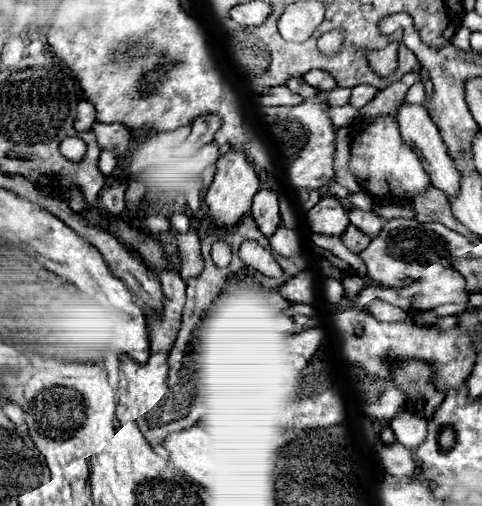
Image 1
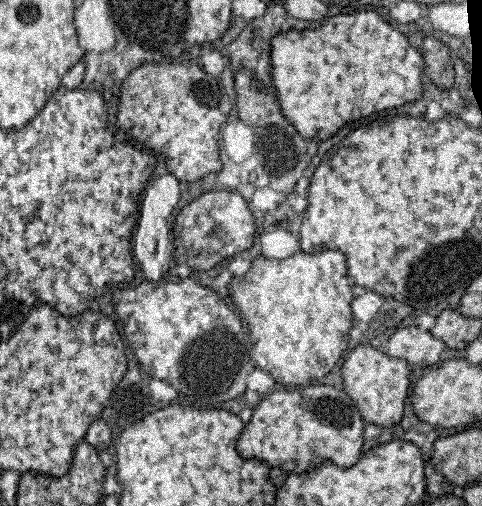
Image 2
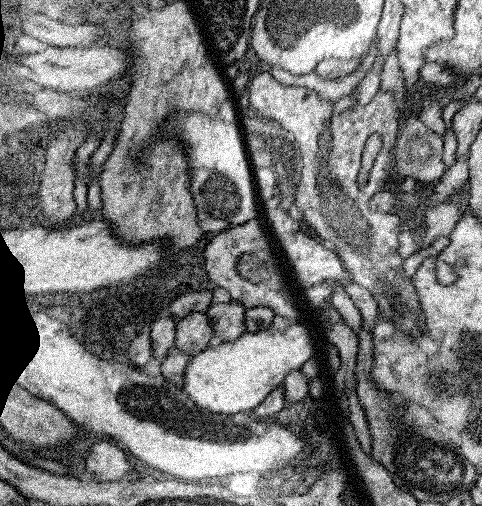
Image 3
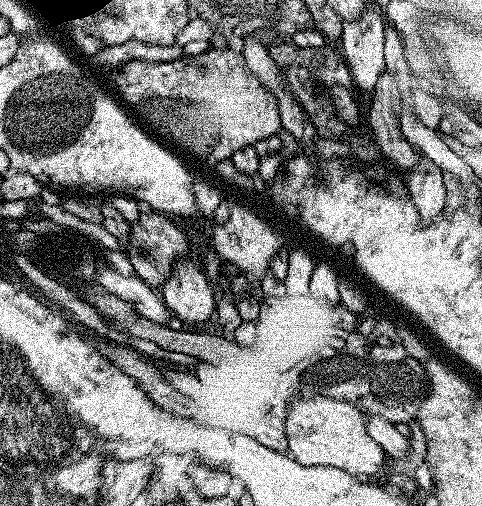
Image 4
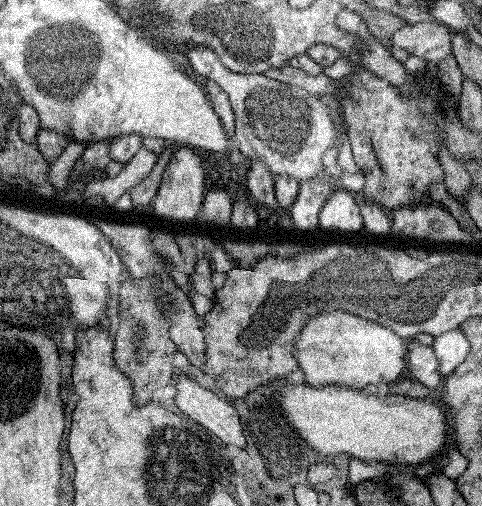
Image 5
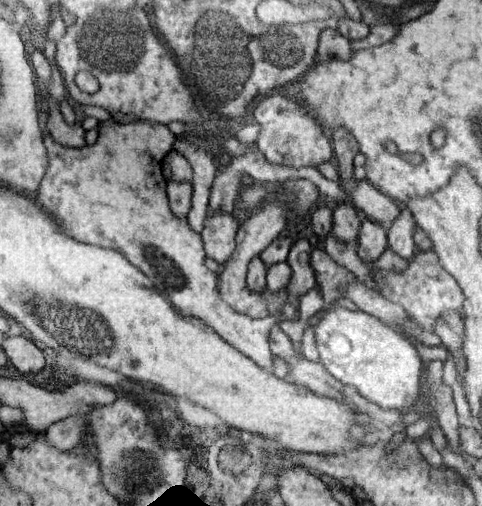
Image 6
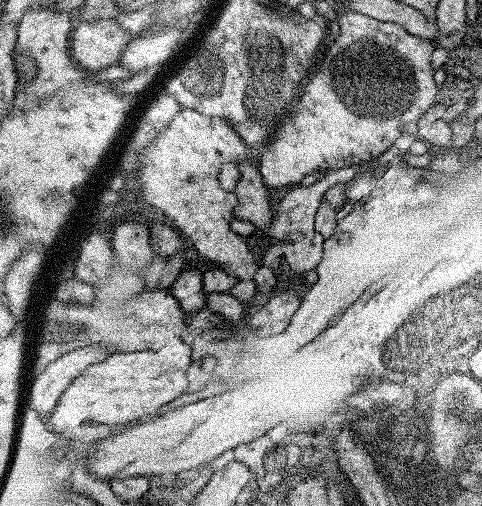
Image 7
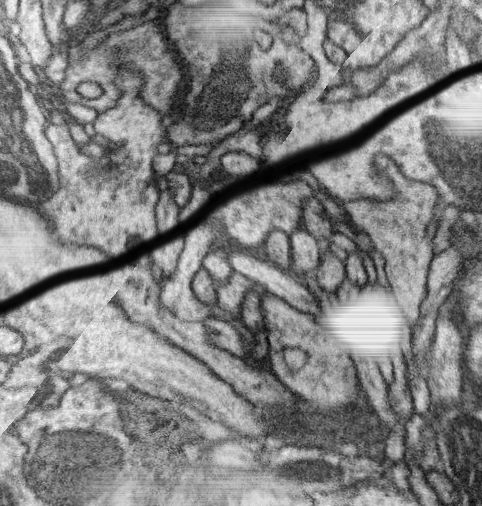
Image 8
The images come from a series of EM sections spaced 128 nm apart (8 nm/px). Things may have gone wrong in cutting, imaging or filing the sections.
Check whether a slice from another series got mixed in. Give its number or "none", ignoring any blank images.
2

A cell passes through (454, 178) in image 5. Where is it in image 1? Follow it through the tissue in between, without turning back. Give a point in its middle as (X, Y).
(413, 125)

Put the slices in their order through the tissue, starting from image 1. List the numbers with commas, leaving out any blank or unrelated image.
1, 5, 4, 7, 6, 8, 3

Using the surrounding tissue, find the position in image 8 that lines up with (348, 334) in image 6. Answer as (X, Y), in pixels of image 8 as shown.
(308, 351)

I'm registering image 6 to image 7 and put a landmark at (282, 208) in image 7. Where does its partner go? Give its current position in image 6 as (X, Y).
(219, 162)

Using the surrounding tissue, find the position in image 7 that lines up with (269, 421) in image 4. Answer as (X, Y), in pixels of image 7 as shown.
(201, 375)

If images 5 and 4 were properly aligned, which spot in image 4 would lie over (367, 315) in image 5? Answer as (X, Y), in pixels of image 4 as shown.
(358, 414)

